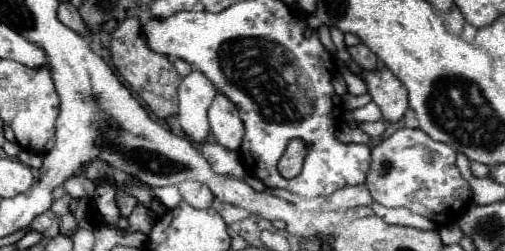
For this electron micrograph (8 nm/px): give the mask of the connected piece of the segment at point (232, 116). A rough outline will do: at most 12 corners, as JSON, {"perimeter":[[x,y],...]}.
{"perimeter":[[222,92],[214,96],[208,120],[216,142],[240,148],[244,124]]}

